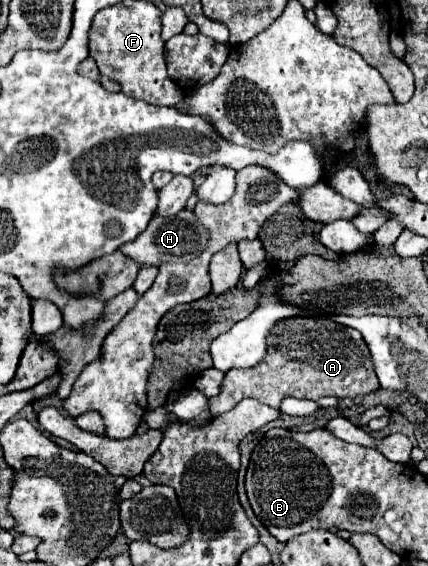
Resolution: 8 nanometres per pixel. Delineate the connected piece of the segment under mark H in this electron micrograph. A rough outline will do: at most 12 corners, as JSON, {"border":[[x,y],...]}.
{"border":[[195,214],[153,216],[119,252],[141,266],[187,262],[207,242]]}

